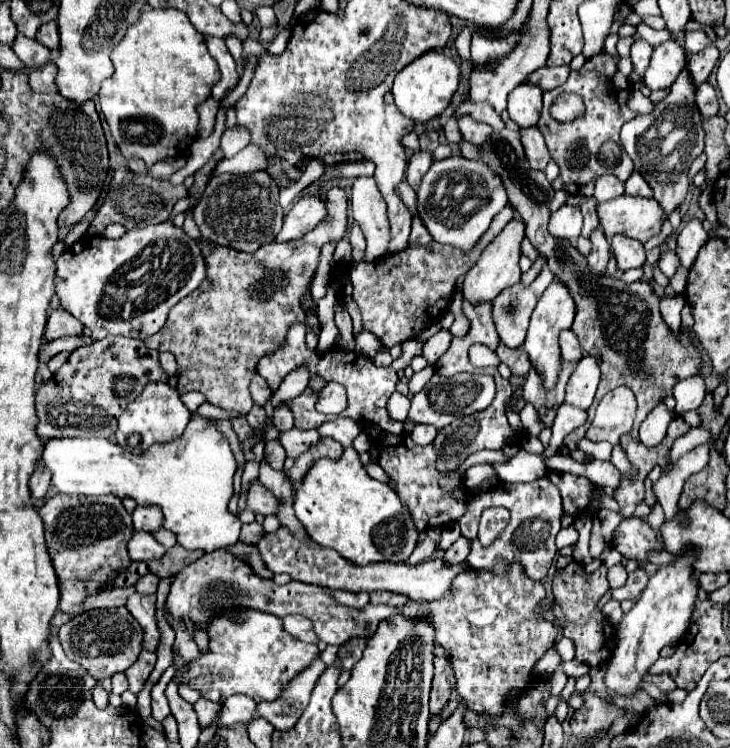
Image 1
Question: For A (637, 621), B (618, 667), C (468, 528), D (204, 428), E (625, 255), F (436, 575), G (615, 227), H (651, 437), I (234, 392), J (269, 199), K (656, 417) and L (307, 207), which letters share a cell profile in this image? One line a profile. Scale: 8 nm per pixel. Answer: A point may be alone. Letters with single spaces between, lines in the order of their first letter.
A B
C
D
E
F
G
H K
I
J
L

